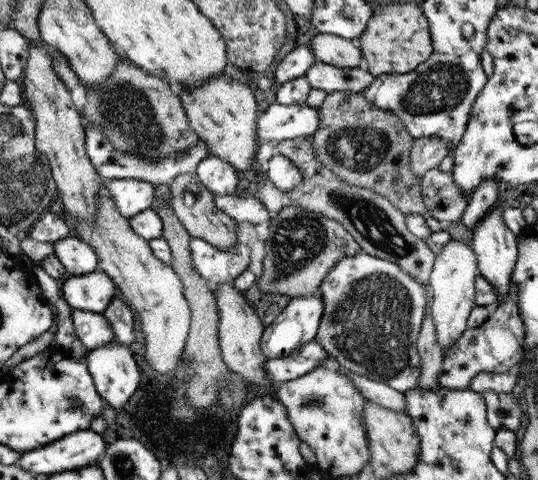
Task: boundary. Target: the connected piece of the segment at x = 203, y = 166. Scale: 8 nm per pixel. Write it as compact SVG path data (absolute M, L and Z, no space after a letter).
M208 156L198 163L197 178L214 196L235 195L238 188L238 174L232 164L216 156Z

